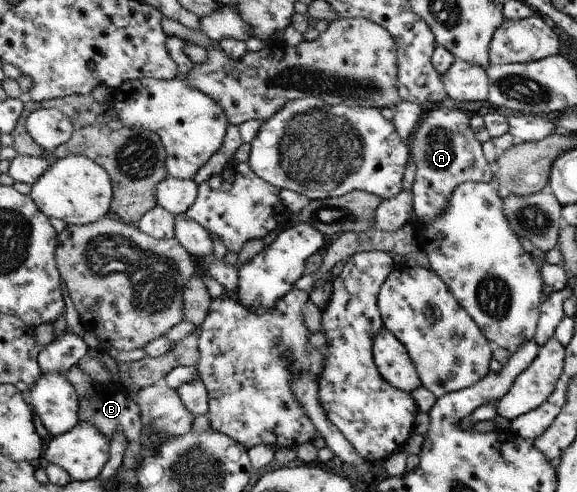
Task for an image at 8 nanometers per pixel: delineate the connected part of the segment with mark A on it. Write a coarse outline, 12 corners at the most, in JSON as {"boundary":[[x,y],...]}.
{"boundary":[[433,108],[409,146],[412,206],[435,220],[491,164],[461,110]]}

